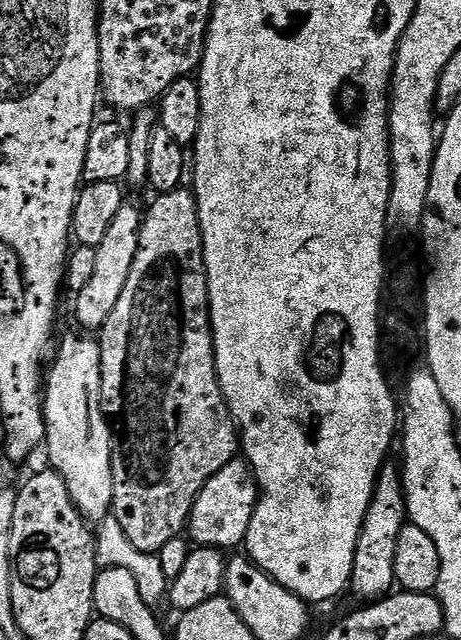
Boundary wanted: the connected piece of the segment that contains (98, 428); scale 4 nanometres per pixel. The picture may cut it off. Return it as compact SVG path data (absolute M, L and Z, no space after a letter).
M88 334L65 335L61 339L61 348L53 359L53 368L47 371L43 383L45 439L43 449L49 454L48 466L63 477L67 491L75 509L90 525L100 525L110 518L113 509L113 429L109 425L109 416L101 403L103 393L103 373L101 372L101 345L96 338Z

